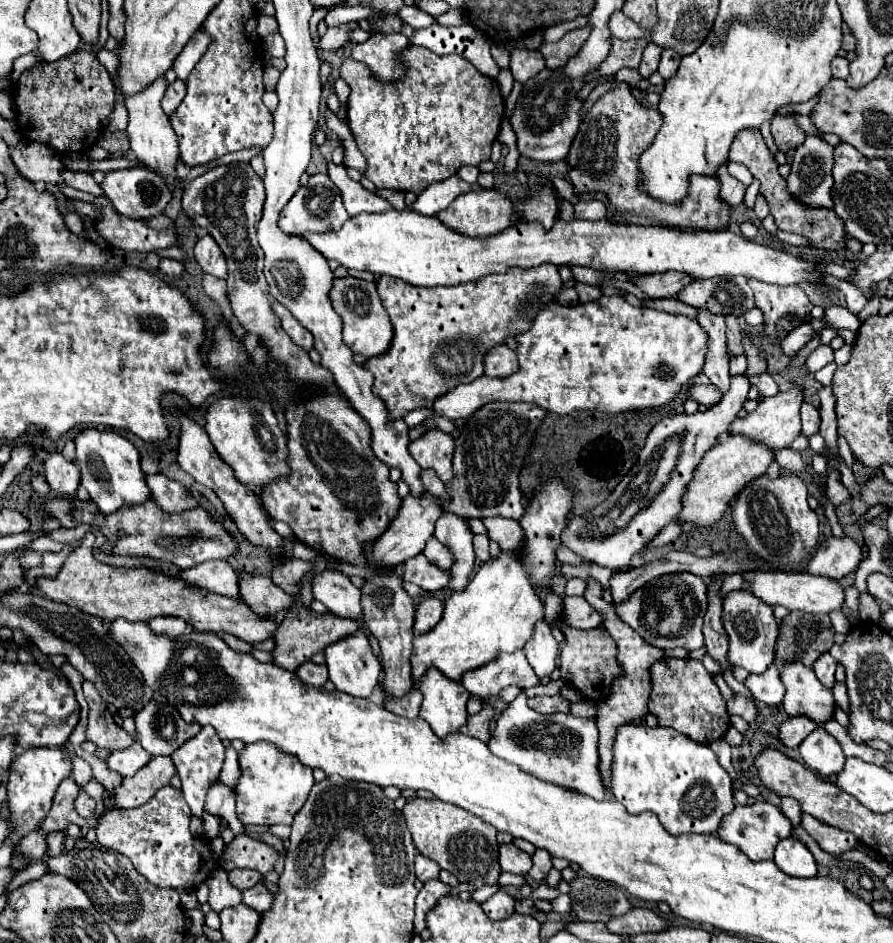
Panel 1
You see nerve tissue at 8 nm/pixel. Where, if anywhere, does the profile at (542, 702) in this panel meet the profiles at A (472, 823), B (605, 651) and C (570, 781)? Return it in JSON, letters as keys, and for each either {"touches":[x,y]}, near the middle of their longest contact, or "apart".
{"A":"apart","B":{"touches":[543,695]},"C":{"touches":[543,713]}}

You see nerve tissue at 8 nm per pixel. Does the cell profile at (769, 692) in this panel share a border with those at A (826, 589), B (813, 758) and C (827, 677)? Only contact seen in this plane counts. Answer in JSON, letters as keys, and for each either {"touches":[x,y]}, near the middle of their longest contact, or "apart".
{"A":"apart","B":"apart","C":"apart"}

